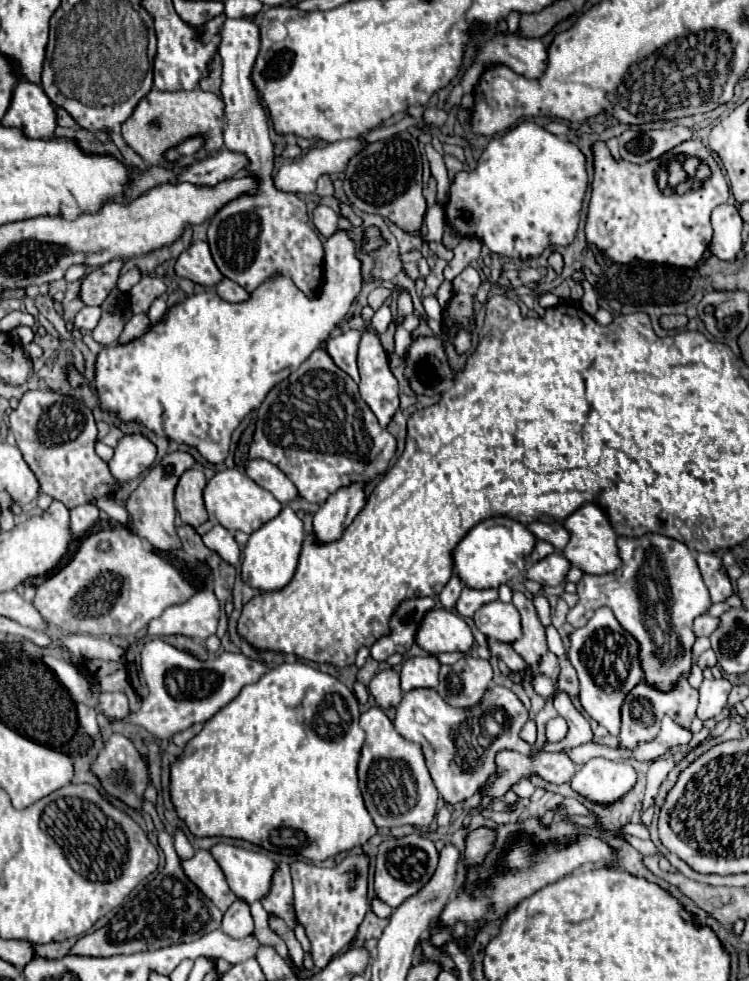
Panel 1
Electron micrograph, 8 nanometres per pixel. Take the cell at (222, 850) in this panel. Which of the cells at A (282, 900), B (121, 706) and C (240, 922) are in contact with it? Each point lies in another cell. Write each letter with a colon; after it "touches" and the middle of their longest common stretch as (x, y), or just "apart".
A: touches (270, 883)
B: apart
C: touches (244, 900)

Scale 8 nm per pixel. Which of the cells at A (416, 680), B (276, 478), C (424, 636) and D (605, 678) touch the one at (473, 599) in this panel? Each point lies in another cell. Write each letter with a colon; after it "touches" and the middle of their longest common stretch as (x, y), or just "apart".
A: apart
B: apart
C: touches (458, 613)
D: apart

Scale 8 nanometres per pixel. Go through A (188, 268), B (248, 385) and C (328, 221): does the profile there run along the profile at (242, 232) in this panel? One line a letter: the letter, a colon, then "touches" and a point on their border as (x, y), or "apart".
A: touches (213, 260)
B: touches (293, 281)
C: touches (311, 222)

